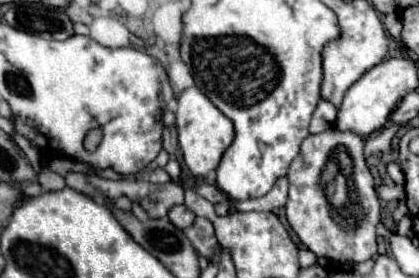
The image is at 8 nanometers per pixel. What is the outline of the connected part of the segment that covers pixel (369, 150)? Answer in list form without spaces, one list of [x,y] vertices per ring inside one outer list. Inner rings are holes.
[[[391,123],[389,125],[390,126],[385,127],[377,135],[365,141],[364,155],[366,158],[375,153],[390,153],[390,151],[392,151],[390,140],[392,140],[400,128]]]

